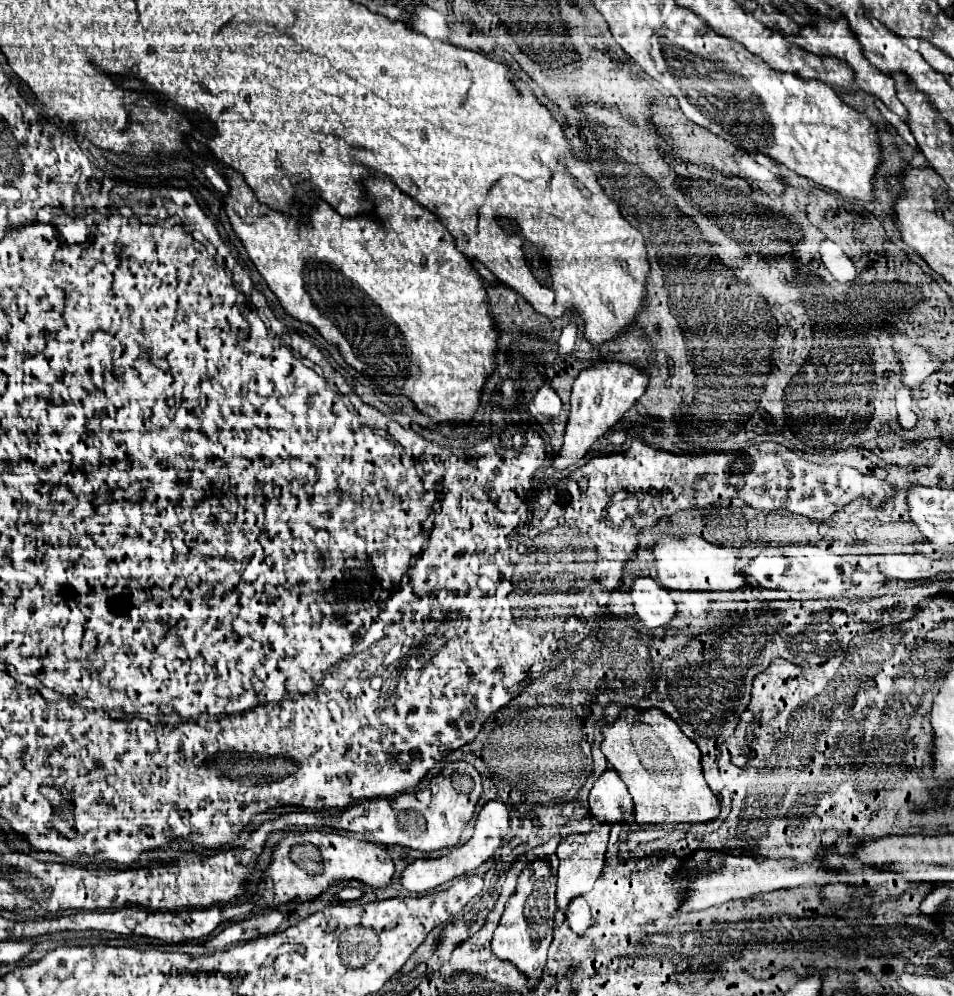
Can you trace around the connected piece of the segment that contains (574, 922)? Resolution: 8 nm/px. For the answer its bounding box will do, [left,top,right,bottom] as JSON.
[566,897,592,933]

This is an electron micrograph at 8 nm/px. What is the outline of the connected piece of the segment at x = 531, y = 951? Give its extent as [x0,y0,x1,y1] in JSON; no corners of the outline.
[492,857,556,977]

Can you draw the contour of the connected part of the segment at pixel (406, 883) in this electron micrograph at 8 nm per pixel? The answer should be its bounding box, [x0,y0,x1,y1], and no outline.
[400,801,508,893]

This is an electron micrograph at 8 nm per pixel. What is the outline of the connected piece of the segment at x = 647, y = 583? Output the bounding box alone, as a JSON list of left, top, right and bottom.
[628,577,676,627]

